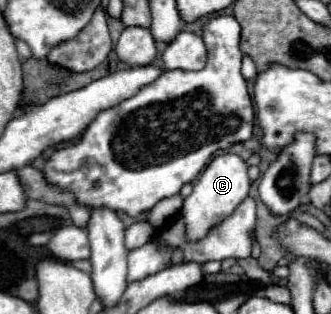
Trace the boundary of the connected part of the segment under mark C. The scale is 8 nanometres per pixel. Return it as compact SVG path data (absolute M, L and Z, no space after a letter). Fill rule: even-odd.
M231 152L219 154L211 160L211 164L203 170L199 180L193 186L191 196L183 202L181 214L185 218L185 228L187 228L187 238L189 240L201 240L211 226L227 218L243 198L249 196L249 186L251 180L247 176L247 162Z

